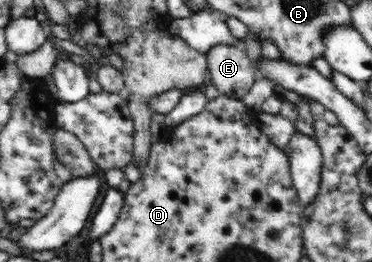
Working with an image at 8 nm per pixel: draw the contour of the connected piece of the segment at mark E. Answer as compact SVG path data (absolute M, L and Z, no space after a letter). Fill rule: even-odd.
M214 45L206 53L206 57L208 70L207 80L217 87L220 94L242 100L246 93L250 91L252 84L257 78L254 65L252 65L252 61L246 55L245 49L236 45Z

